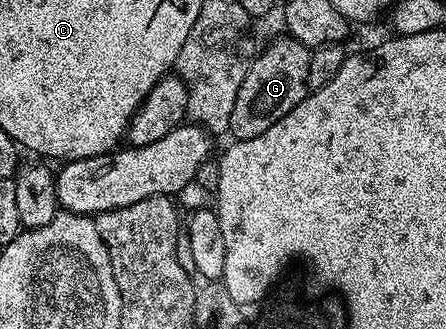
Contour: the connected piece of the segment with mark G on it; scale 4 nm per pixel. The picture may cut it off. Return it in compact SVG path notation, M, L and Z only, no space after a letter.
M280 36L280 40L273 41L264 52L262 49L252 60L245 82L241 82L241 90L237 90L237 102L233 106L229 129L235 140L248 140L265 134L269 126L285 118L285 114L289 114L293 106L297 106L307 97L312 49L306 48L291 36Z

